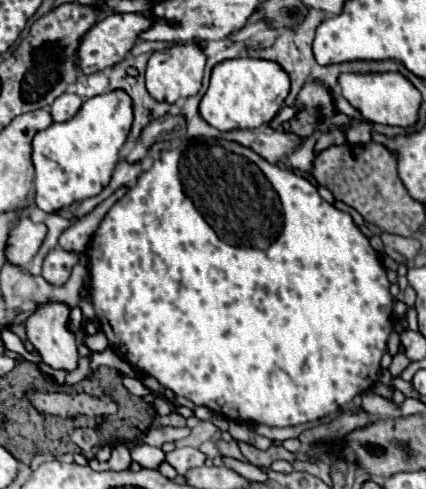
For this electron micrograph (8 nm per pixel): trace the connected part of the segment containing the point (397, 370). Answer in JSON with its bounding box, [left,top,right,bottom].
[390,352,410,378]

